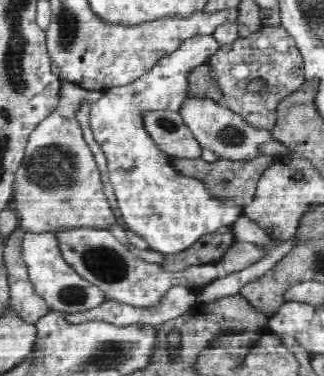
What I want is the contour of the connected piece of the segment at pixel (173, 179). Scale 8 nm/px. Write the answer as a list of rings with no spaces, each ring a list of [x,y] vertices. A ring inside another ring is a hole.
[[[198,35],[187,38],[170,54],[165,54],[144,76],[137,78],[126,86],[114,86],[102,92],[101,98],[89,104],[87,124],[93,134],[93,140],[100,145],[107,162],[109,181],[112,183],[121,215],[130,230],[144,238],[152,250],[161,252],[162,255],[179,253],[190,248],[205,234],[216,232],[220,226],[230,227],[240,217],[244,216],[243,206],[235,197],[220,197],[210,193],[208,185],[202,179],[192,175],[184,175],[176,171],[172,156],[156,146],[152,136],[148,135],[144,127],[144,112],[155,110],[177,111],[188,98],[190,72],[200,65],[208,62],[209,58],[216,55],[221,44],[213,35]]]

